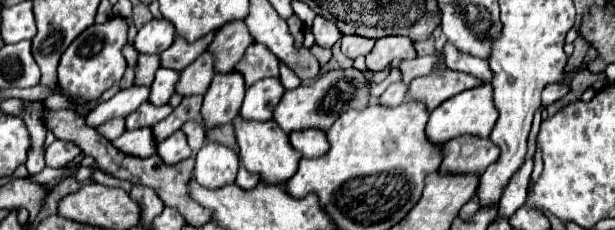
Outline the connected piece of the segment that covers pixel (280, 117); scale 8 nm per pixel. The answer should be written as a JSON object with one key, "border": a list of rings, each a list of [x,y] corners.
{"border":[[[355,68],[349,70],[331,70],[323,76],[319,76],[313,84],[297,86],[295,90],[287,90],[279,104],[273,110],[273,120],[289,134],[295,130],[305,128],[319,128],[329,130],[333,122],[339,118],[339,114],[347,112],[349,108],[365,108],[369,104],[369,72],[359,72]]]}

